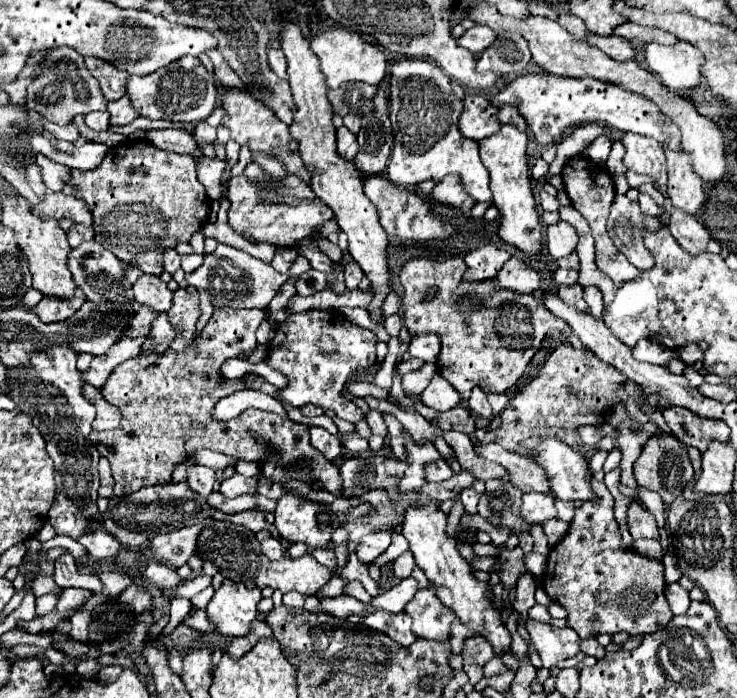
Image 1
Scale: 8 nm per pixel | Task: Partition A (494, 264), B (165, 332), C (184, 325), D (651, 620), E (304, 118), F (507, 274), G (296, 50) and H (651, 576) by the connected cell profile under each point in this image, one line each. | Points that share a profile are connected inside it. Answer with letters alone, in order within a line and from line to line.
A
B
C
D H
E G
F

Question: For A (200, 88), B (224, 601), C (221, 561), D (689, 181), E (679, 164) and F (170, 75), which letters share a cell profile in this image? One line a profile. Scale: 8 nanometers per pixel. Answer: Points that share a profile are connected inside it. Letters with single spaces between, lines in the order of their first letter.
A F
B
C
D E

